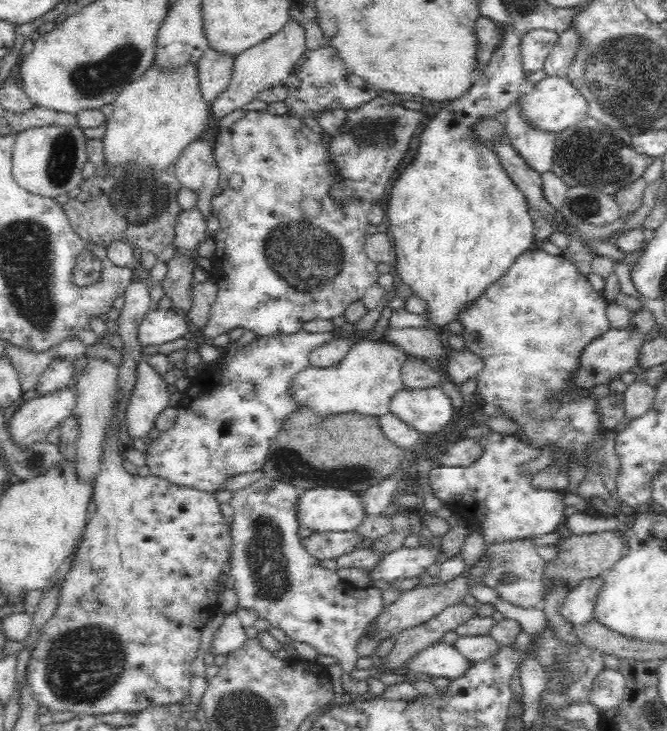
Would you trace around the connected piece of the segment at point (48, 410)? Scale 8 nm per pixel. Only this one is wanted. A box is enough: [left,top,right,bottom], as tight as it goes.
[8,386,76,449]

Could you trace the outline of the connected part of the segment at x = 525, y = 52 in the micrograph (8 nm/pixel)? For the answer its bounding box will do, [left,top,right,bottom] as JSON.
[521,28,559,71]

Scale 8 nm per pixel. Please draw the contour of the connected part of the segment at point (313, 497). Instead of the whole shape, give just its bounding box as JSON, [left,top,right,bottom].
[296,488,364,532]

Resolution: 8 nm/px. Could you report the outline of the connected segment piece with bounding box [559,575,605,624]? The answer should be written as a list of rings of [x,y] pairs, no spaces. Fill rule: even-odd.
[[[604,575],[584,578],[573,590],[560,608],[559,614],[565,621],[573,624],[586,624],[593,620],[593,611],[598,594],[603,586]]]

